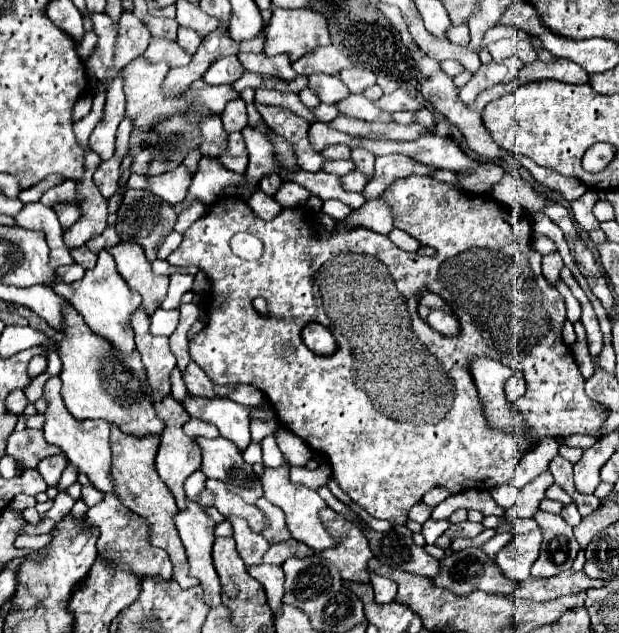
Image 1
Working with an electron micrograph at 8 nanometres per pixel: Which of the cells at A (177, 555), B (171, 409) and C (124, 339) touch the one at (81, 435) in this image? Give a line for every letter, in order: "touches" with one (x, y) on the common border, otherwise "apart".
A: touches (111, 461)
B: apart
C: apart

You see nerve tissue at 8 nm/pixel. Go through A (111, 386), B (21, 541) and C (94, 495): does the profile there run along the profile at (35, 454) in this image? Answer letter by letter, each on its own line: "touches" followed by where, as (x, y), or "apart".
A: apart
B: apart
C: apart

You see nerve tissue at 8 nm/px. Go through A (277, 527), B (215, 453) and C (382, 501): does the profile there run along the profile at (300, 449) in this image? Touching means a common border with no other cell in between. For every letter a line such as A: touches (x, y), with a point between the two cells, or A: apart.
A: apart
B: apart
C: touches (300, 438)

